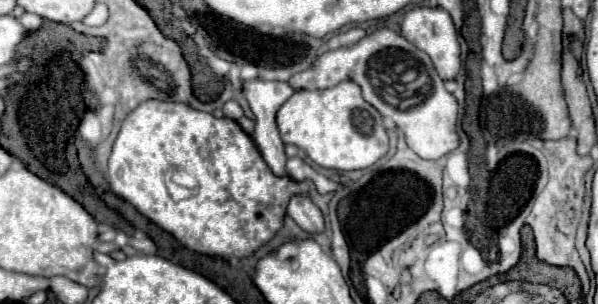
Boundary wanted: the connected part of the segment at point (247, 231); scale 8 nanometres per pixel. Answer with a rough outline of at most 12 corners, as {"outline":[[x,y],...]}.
{"outline":[[146,100],[110,188],[182,246],[246,258],[300,182],[232,118]]}

